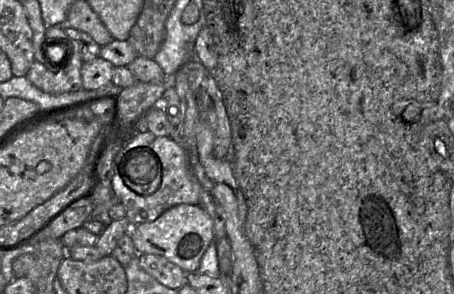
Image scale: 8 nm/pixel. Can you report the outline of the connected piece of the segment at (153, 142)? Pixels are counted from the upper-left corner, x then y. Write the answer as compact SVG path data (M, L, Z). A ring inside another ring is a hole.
M136 126L124 140L121 150L117 153L113 161L113 177L111 179L113 194L124 206L126 217L132 226L154 221L167 209L178 204L198 205L202 186L193 174L188 153L178 139L165 136L156 136L146 129ZM144 150L161 162L161 182L158 189L150 195L139 195L131 191L121 178L122 171L125 172L125 164L131 153Z

